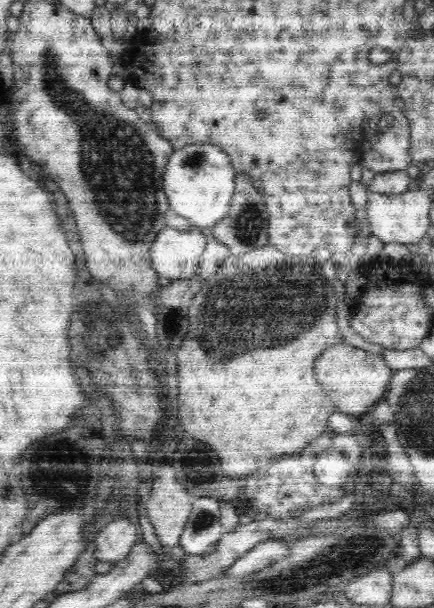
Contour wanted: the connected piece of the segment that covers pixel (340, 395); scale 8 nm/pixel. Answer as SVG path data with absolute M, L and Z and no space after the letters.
M334 344L314 365L318 383L328 392L337 412L351 418L367 418L373 407L386 396L393 371L380 355L373 355L349 344Z

